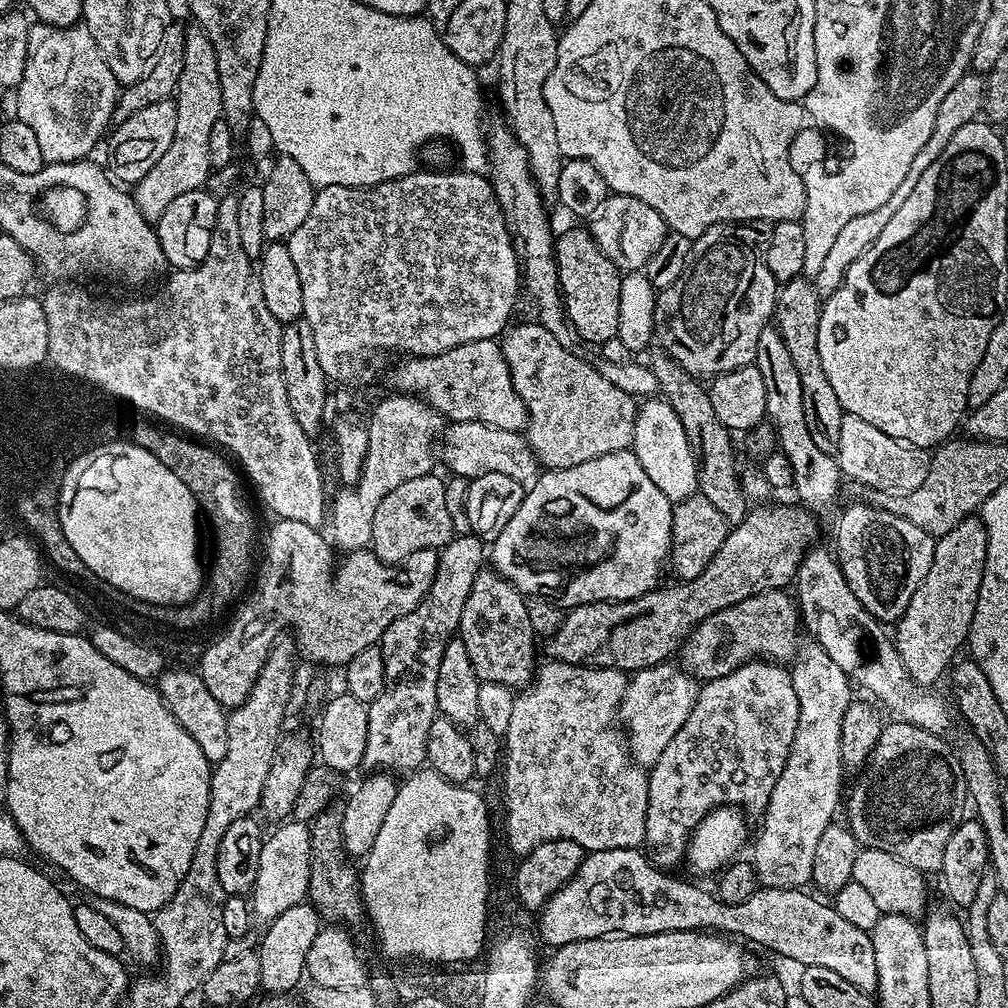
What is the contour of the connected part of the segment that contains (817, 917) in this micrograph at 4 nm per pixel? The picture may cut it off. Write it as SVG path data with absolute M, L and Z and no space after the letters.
M640 848L589 852L582 866L578 866L574 878L570 878L566 886L559 888L539 909L540 936L549 944L549 949L555 950L570 942L582 942L599 936L645 936L663 932L711 930L716 934L731 934L741 941L761 944L804 968L826 966L826 970L834 970L834 974L846 978L846 982L858 986L858 990L875 993L878 986L878 961L874 959L874 942L870 933L846 922L846 918L842 918L842 914L838 914L831 903L823 904L819 895L811 896L808 890L798 888L760 886L754 894L750 894L750 898L746 898L746 902L724 904L719 896L709 889L708 892L696 884L675 880L665 869L656 867Z

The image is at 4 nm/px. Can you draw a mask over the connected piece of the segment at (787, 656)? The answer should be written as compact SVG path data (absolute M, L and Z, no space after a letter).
M775 588L710 614L710 618L697 624L684 639L678 649L678 660L688 675L707 682L722 678L757 658L787 665L795 660L801 643L802 617L797 601L787 591Z

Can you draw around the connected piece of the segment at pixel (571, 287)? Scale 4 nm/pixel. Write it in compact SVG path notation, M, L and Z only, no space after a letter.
M587 227L568 228L554 240L556 269L560 290L564 298L564 314L575 330L577 337L592 346L614 338L618 330L618 302L620 301L619 268L606 258Z

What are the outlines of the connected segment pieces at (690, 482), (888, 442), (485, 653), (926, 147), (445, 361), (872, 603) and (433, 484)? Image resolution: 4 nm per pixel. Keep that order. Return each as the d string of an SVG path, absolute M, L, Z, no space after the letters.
M648 398L637 407L630 450L638 462L642 462L642 470L646 470L650 482L654 482L654 486L658 486L668 500L679 502L697 491L698 456L693 444L686 438L686 430L682 430L678 414L674 414L667 400Z
M847 414L842 418L842 431L838 437L836 465L841 473L860 484L865 484L872 492L890 492L903 494L910 490L918 490L922 482L926 482L926 474L932 465L929 449L908 444L905 440L890 438L890 434L882 434L878 426L870 426L870 422L862 422L862 418L854 418Z
M482 570L478 578L474 578L474 586L470 586L470 598L466 598L466 606L462 609L458 638L466 646L470 654L470 662L482 682L498 682L513 690L523 690L536 675L537 632L532 628L527 613L527 599L509 582L506 577L495 570Z
M969 70L962 78L958 78L950 94L942 98L942 106L938 106L938 118L934 118L934 131L931 132L929 140L922 145L922 150L918 150L914 163L908 167L906 175L902 177L902 183L894 189L894 194L890 194L890 199L882 206L877 206L875 210L858 214L858 218L852 219L837 235L823 262L822 270L818 270L814 277L816 293L821 298L827 298L834 294L834 290L838 290L838 286L842 286L846 270L850 270L850 266L854 266L854 262L858 262L858 258L862 258L862 254L866 254L866 250L870 250L872 243L882 235L882 229L890 223L890 218L894 218L894 213L901 208L902 202L906 202L906 197L914 191L914 186L922 178L922 173L938 159L938 154L942 154L942 150L946 150L950 138L954 138L954 134L962 130L962 126L981 115L984 107L984 82L985 77L975 70Z
M495 339L470 341L465 345L446 350L437 356L409 355L402 359L392 372L392 384L397 393L418 396L448 422L482 422L486 426L498 426L498 430L520 432L528 423L528 411L514 390L510 370L504 361L504 355Z
M871 503L852 504L836 520L835 555L840 561L840 569L854 590L854 598L866 606L866 610L875 620L896 622L906 610L915 590L926 576L934 559L936 540L929 532L914 526L914 522L906 522L906 518L890 514L881 508L873 508Z
M436 474L410 478L402 482L395 490L390 490L382 502L378 502L378 510L374 510L374 526L372 527L372 543L370 550L384 564L400 564L414 550L427 548L441 549L452 541L454 525L450 511L446 510L445 481L436 477Z

